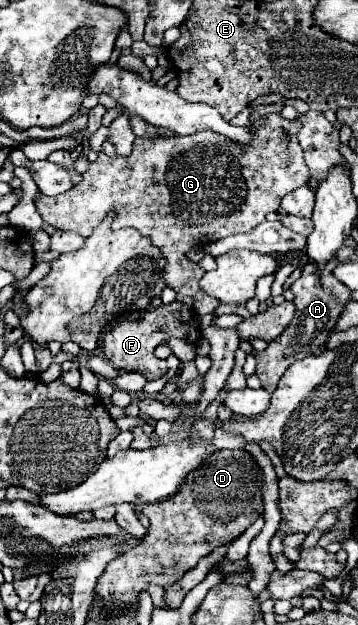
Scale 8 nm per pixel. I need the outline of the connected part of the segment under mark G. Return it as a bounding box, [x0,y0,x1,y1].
[38,113,310,295]

